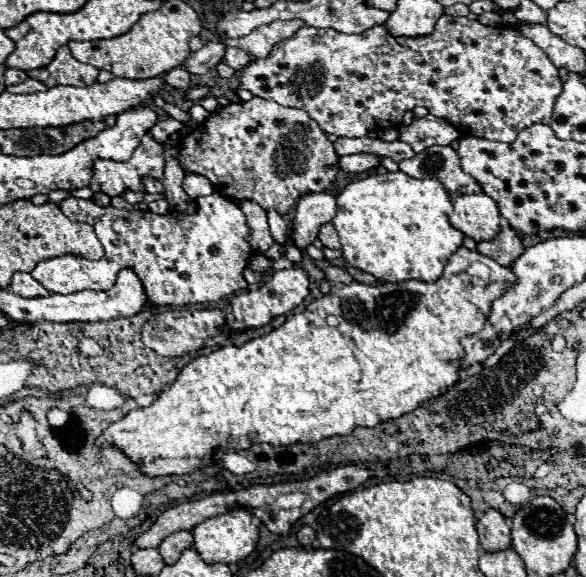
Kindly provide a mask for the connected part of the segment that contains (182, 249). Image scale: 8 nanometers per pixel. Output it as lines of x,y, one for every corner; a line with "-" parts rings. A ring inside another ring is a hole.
214,192
196,200
196,212
184,214
172,210
164,216
150,210
118,210
114,206
100,208
92,200
66,198
60,210
76,222
94,226
106,254
100,260
86,260
76,254
50,258
40,262
32,276
56,294
72,294
78,290
106,292
116,284
116,276
124,268
132,268
140,278
148,306
186,306
208,304
230,298
248,288
244,270
254,254
248,236
250,228
244,212
224,194

